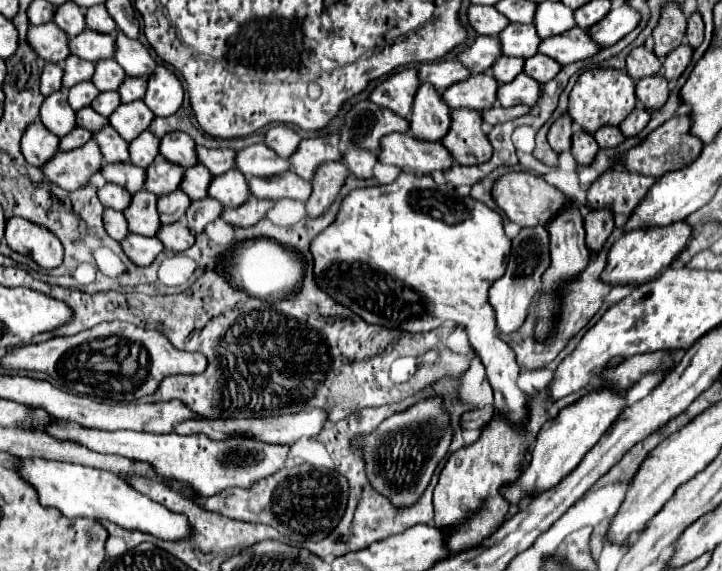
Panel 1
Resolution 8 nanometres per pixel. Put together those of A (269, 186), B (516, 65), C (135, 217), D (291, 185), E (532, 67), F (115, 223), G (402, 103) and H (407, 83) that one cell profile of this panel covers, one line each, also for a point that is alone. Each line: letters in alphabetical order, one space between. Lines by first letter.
A D
B
C
E
F
G H

